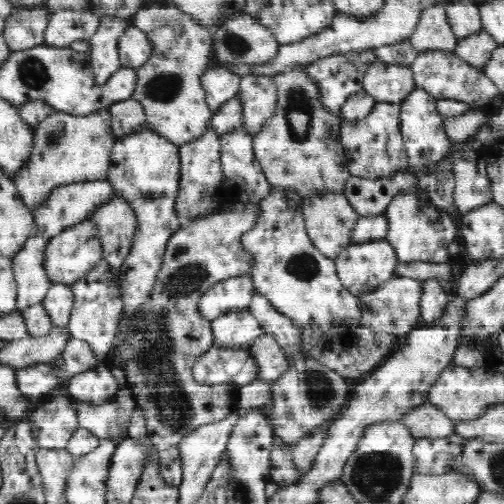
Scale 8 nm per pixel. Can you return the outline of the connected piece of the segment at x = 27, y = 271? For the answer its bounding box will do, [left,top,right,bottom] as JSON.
[12,229,51,312]

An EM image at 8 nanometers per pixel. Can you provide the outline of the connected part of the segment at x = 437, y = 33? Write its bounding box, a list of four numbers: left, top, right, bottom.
[408,5,459,52]

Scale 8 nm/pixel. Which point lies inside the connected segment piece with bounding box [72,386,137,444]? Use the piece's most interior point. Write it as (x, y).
(111, 420)

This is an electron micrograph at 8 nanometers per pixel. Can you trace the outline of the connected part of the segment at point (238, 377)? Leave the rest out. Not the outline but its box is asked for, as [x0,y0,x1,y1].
[192,346,258,387]

